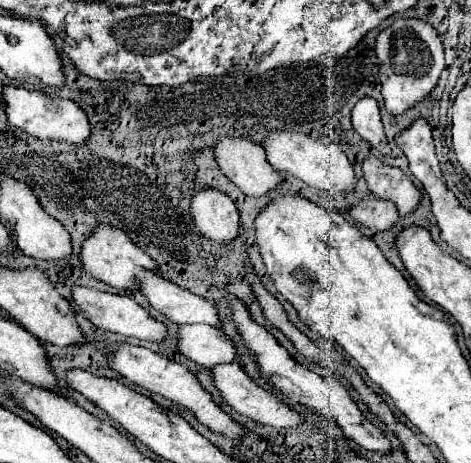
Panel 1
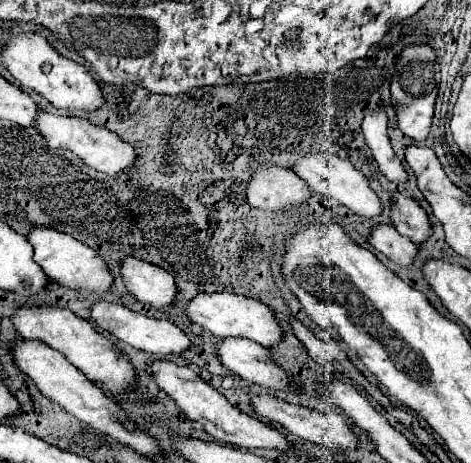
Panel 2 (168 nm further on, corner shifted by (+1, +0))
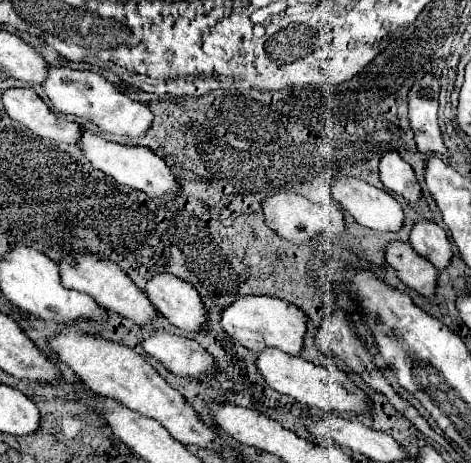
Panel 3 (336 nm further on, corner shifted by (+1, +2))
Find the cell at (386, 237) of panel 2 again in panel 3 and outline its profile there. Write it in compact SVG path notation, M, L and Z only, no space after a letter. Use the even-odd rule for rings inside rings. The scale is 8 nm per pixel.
M390 243L386 249L386 261L408 289L414 289L426 299L434 299L438 271L430 261L420 257L410 245Z

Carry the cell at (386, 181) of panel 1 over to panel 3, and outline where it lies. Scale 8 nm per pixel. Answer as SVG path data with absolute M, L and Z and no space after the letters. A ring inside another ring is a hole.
M418 221L410 233L410 245L426 257L438 271L444 271L452 261L452 245L442 227L430 221Z

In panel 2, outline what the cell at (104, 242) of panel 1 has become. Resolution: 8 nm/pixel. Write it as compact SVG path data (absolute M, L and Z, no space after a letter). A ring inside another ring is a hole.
M126 255L120 263L120 275L126 289L142 303L148 303L152 307L164 307L174 301L174 277L162 267Z

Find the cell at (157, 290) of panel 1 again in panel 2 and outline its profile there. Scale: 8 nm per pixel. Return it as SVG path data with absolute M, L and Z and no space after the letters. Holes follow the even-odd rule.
M202 293L202 295L196 295L194 299L190 299L186 303L184 315L192 323L208 329L216 337L246 337L246 339L252 339L256 343L262 343L264 347L276 345L282 337L280 325L274 319L274 313L266 305L262 305L256 299L234 295L234 293L212 293L212 295Z

